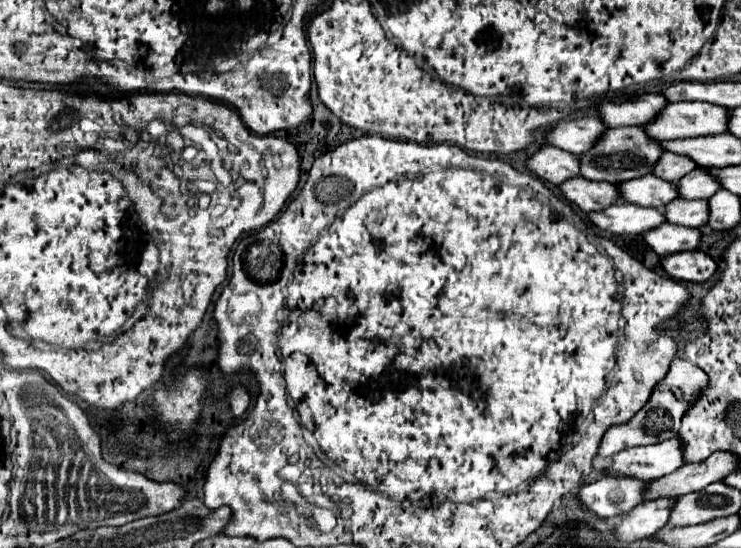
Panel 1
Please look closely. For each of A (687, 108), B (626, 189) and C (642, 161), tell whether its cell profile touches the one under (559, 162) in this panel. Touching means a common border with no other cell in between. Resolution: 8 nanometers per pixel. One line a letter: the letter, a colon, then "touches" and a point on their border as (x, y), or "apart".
A: apart
B: apart
C: touches (578, 165)

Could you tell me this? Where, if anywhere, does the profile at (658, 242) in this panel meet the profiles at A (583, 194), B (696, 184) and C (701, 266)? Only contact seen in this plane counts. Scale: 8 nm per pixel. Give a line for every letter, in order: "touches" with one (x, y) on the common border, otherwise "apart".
A: apart
B: apart
C: touches (679, 251)

